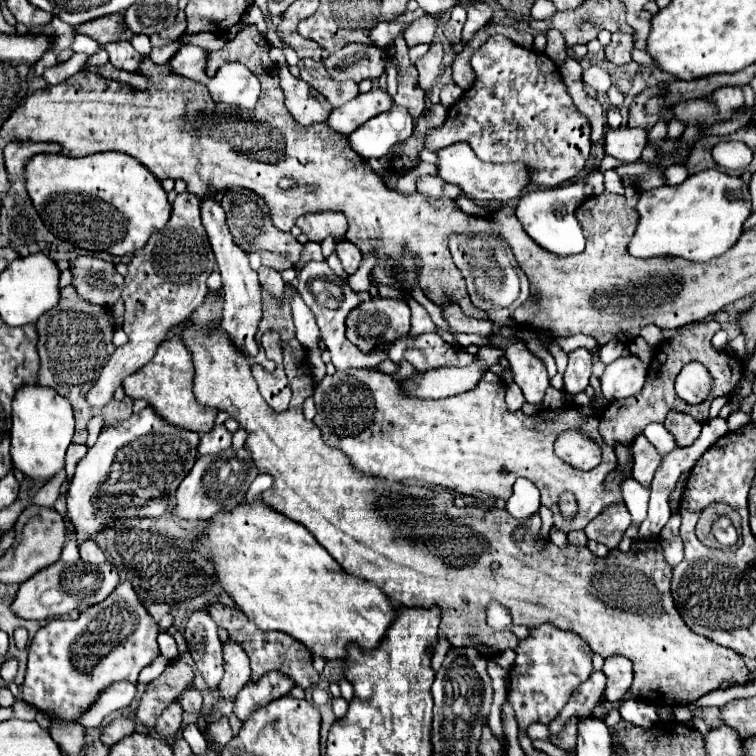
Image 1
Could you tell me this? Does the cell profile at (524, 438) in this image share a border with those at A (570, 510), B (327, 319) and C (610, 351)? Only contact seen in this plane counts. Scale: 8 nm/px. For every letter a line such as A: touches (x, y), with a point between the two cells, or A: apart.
A: touches (577, 504)
B: touches (356, 368)
C: apart

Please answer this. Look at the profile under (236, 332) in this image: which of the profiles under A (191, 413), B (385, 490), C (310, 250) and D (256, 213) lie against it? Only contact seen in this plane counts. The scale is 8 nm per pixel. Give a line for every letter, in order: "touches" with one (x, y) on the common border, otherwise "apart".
A: apart
B: touches (225, 332)
C: apart
D: touches (225, 221)

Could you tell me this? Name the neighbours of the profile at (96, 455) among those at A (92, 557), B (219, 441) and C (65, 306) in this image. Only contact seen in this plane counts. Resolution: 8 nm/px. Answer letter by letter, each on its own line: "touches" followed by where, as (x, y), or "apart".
A: touches (85, 540)
B: touches (197, 446)
C: touches (118, 422)

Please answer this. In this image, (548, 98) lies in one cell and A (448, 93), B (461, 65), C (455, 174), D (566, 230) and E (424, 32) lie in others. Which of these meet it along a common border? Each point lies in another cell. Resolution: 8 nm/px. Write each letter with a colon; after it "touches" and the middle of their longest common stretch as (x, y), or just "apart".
A: touches (456, 101)
B: touches (471, 64)
C: touches (488, 161)
D: touches (562, 184)
E: apart

